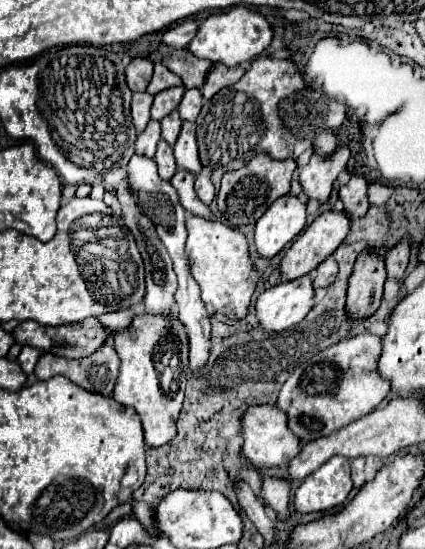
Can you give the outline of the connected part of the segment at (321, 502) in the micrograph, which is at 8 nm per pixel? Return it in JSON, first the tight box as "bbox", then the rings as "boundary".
{"bbox":[294,457,352,513],"boundary":[[[332,457],[318,471],[308,475],[294,493],[294,509],[298,513],[328,511],[342,505],[352,491],[350,463],[344,457]]]}

